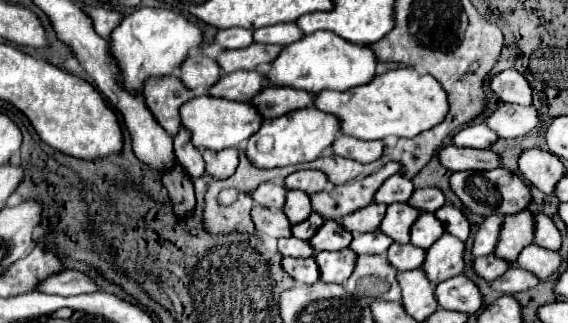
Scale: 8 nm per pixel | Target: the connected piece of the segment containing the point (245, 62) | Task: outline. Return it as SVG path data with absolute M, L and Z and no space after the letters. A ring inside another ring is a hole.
M254 42L248 48L240 50L224 50L216 60L222 66L222 74L230 74L234 70L254 70L260 64L270 64L282 52L284 46L278 44L258 44Z

